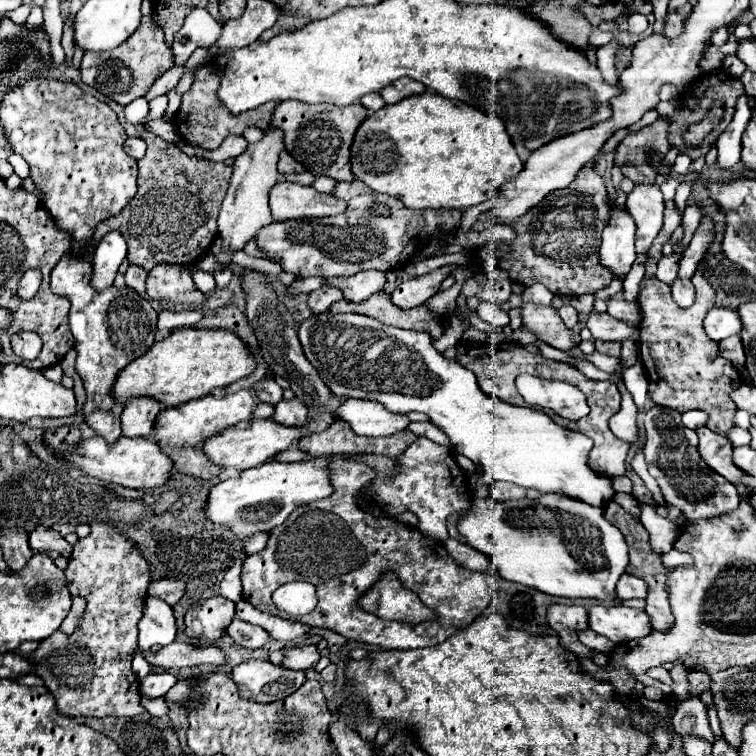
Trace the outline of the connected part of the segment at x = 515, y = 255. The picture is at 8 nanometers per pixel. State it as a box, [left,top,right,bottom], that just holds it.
[503,168,613,296]

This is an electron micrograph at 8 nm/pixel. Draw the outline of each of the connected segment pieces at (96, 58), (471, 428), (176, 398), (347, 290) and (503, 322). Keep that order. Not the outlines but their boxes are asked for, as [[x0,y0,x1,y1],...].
[[81,16,173,106],[299,314,615,508],[113,328,257,406],[323,270,385,302],[477,294,509,326]]

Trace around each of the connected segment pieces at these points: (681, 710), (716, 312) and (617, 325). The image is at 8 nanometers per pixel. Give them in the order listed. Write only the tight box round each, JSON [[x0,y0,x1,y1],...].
[[673,696,715,744],[705,308,741,342],[587,310,633,342]]

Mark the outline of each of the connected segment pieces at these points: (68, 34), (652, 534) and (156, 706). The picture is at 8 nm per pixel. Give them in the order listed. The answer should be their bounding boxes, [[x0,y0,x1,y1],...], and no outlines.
[[62,14,74,65],[641,504,679,554],[139,694,167,716]]

